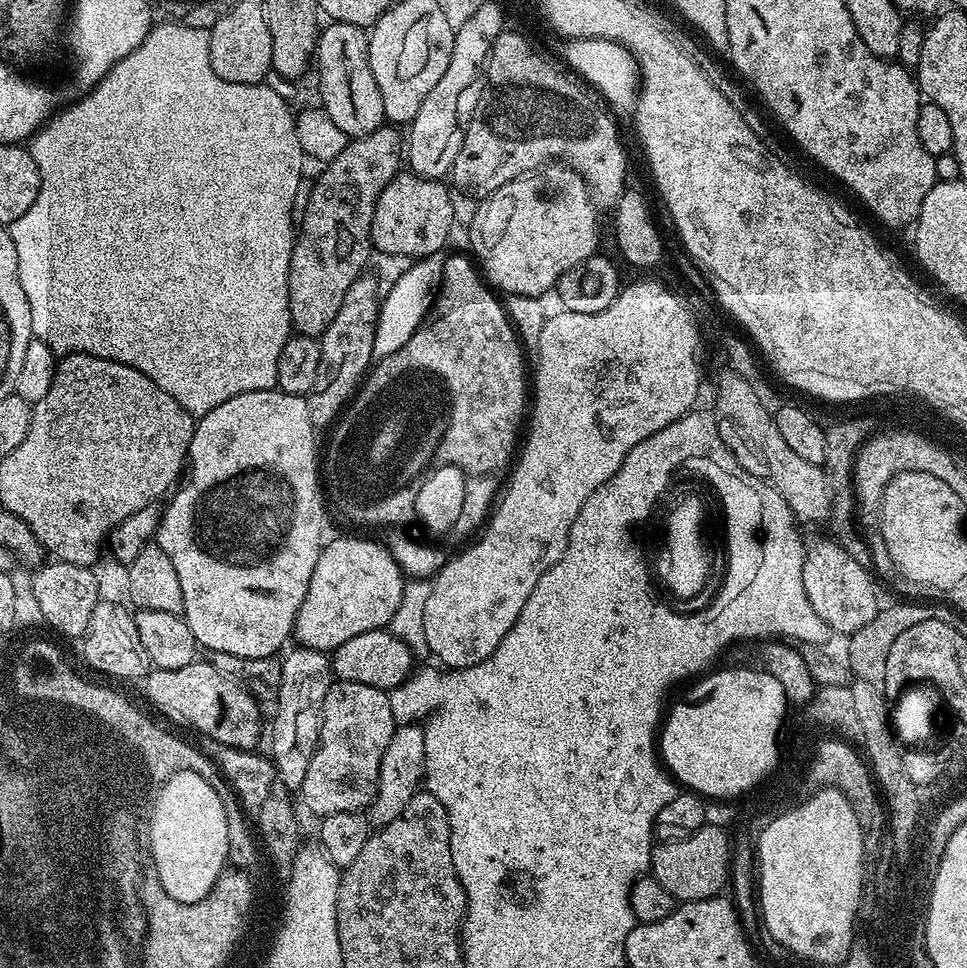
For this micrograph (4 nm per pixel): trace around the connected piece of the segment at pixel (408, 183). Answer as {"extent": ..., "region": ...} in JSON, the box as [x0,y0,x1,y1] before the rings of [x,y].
{"extent":[372,170,453,258],"region":[[[410,170],[401,171],[378,194],[372,223],[372,247],[388,256],[419,258],[441,251],[452,232],[453,193],[447,183],[427,180]]]}

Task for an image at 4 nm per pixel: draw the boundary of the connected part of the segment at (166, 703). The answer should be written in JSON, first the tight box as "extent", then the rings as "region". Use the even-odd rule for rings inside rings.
{"extent":[143,659,260,748],"region":[[[197,659],[182,670],[157,668],[143,677],[143,695],[159,704],[163,719],[180,728],[197,728],[209,741],[231,748],[257,747],[260,740],[260,708],[251,691],[231,676],[223,676],[207,659]],[[252,695],[252,696],[251,696]],[[172,723],[172,724],[171,724]]]}

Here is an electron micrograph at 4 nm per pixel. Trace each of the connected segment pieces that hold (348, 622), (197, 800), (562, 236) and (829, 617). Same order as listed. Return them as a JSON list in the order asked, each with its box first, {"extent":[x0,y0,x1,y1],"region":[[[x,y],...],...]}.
[{"extent":[294,536,406,654],"region":[[[340,536],[337,540],[331,540],[329,539],[320,549],[320,557],[314,566],[314,574],[310,574],[310,586],[306,590],[306,598],[302,598],[302,606],[296,615],[296,626],[294,629],[294,640],[296,640],[295,643],[297,645],[304,648],[313,648],[325,654],[331,653],[332,649],[342,646],[342,642],[346,642],[349,638],[354,638],[357,634],[369,632],[375,628],[387,629],[391,625],[388,623],[395,618],[396,611],[399,610],[400,603],[404,600],[404,583],[406,583],[406,577],[401,572],[398,562],[391,557],[388,549],[385,548],[385,545],[379,539],[376,539],[376,541],[363,540],[360,536]]]},{"extent":[153,773,230,904],"region":[[[195,773],[193,776],[178,778],[160,796],[158,818],[153,825],[154,844],[158,849],[160,870],[158,878],[168,894],[179,896],[180,902],[193,904],[210,894],[230,860],[228,831],[226,830],[226,810],[222,798],[218,798],[210,782]]]},{"extent":[468,162,600,297],"region":[[[549,162],[535,169],[532,175],[522,175],[506,182],[506,186],[498,186],[498,190],[477,204],[480,205],[468,228],[468,236],[472,239],[471,255],[478,261],[487,283],[497,284],[501,293],[543,297],[544,292],[551,293],[555,289],[558,278],[562,278],[570,266],[578,266],[578,262],[586,262],[586,258],[597,255],[599,248],[596,247],[600,244],[600,224],[596,221],[598,208],[592,203],[584,179],[567,164]]]},{"extent":[802,535,882,634],"region":[[[816,535],[812,544],[810,540],[802,562],[802,586],[806,590],[806,598],[810,606],[814,606],[814,614],[818,614],[833,633],[851,634],[862,630],[862,626],[876,617],[882,607],[881,601],[876,601],[877,581],[865,565],[854,562],[854,558],[850,558],[850,554],[846,554],[835,540],[823,540],[823,535]]]}]

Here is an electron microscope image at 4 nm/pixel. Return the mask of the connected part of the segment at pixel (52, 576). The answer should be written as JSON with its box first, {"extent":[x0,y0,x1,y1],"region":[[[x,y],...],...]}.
{"extent":[31,560,102,638],"region":[[[56,560],[41,564],[31,573],[32,600],[41,618],[54,631],[80,638],[90,626],[90,614],[94,614],[94,606],[102,599],[100,584],[92,571],[91,567],[82,564],[67,564],[64,560]]]}

